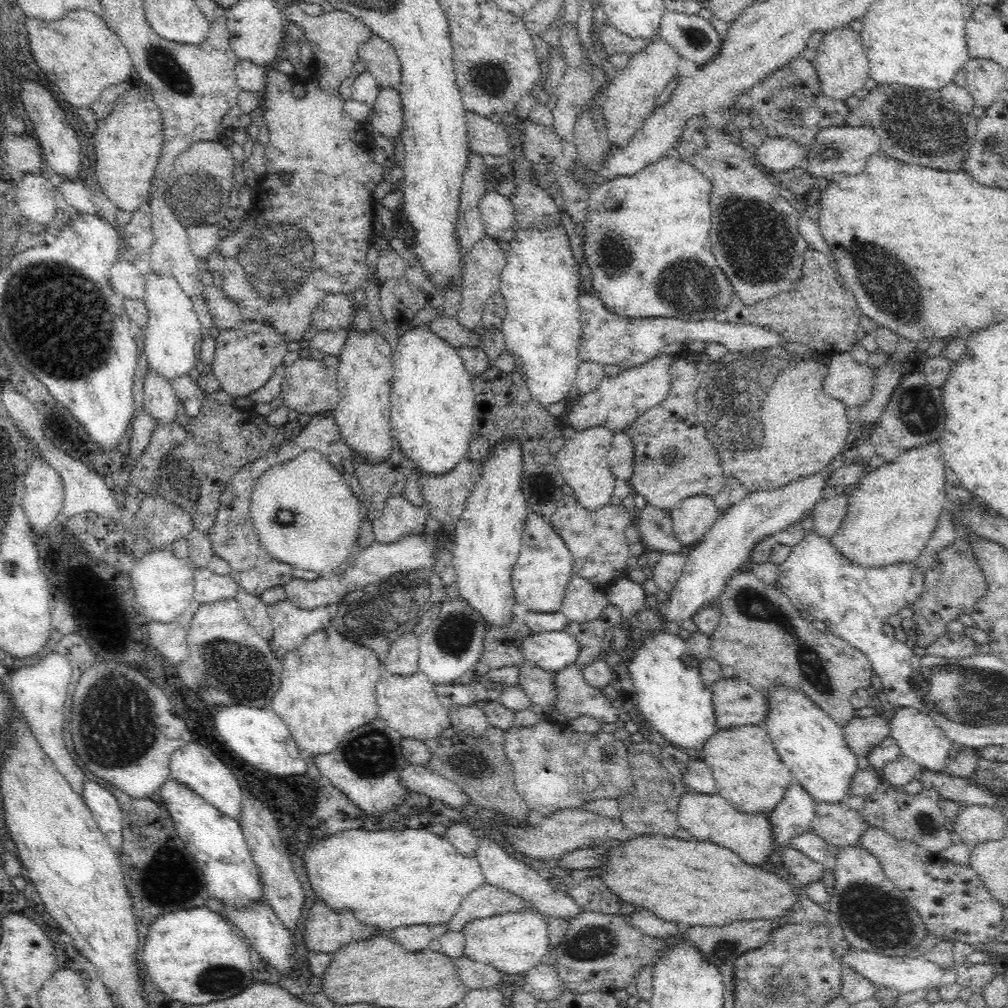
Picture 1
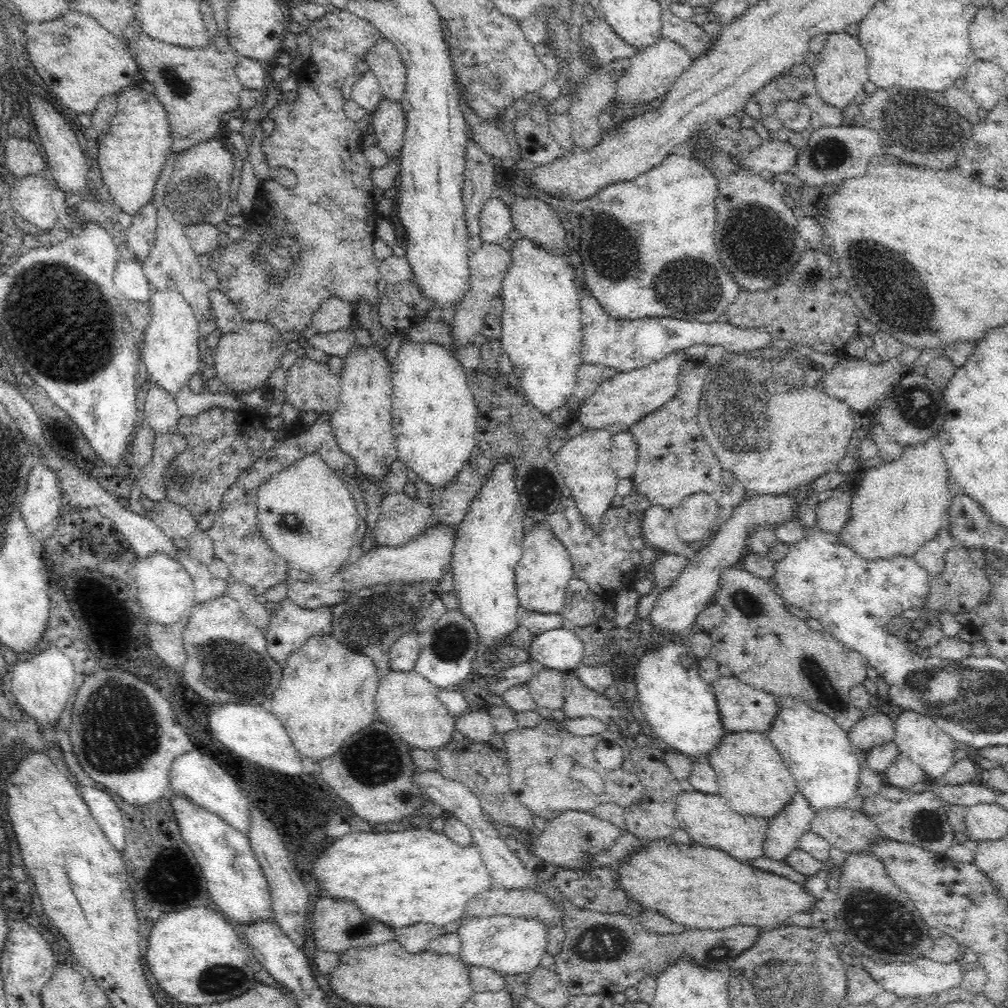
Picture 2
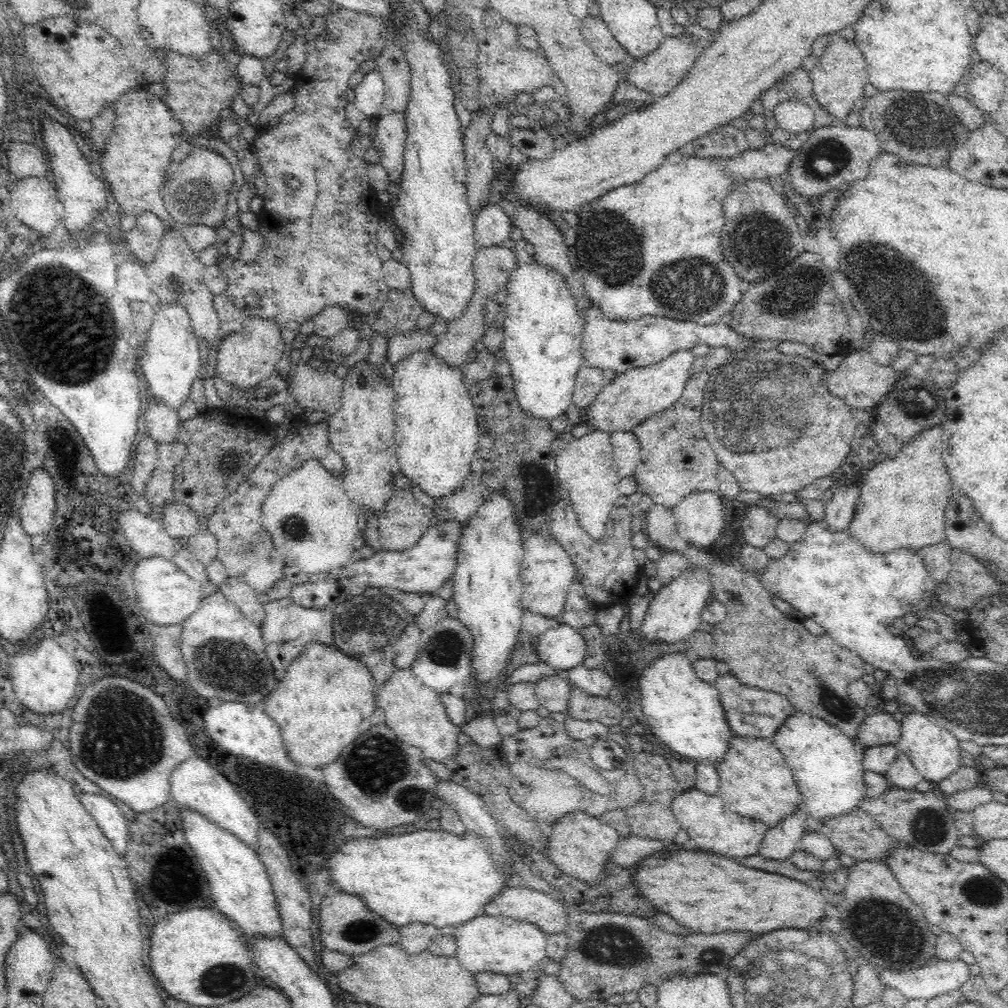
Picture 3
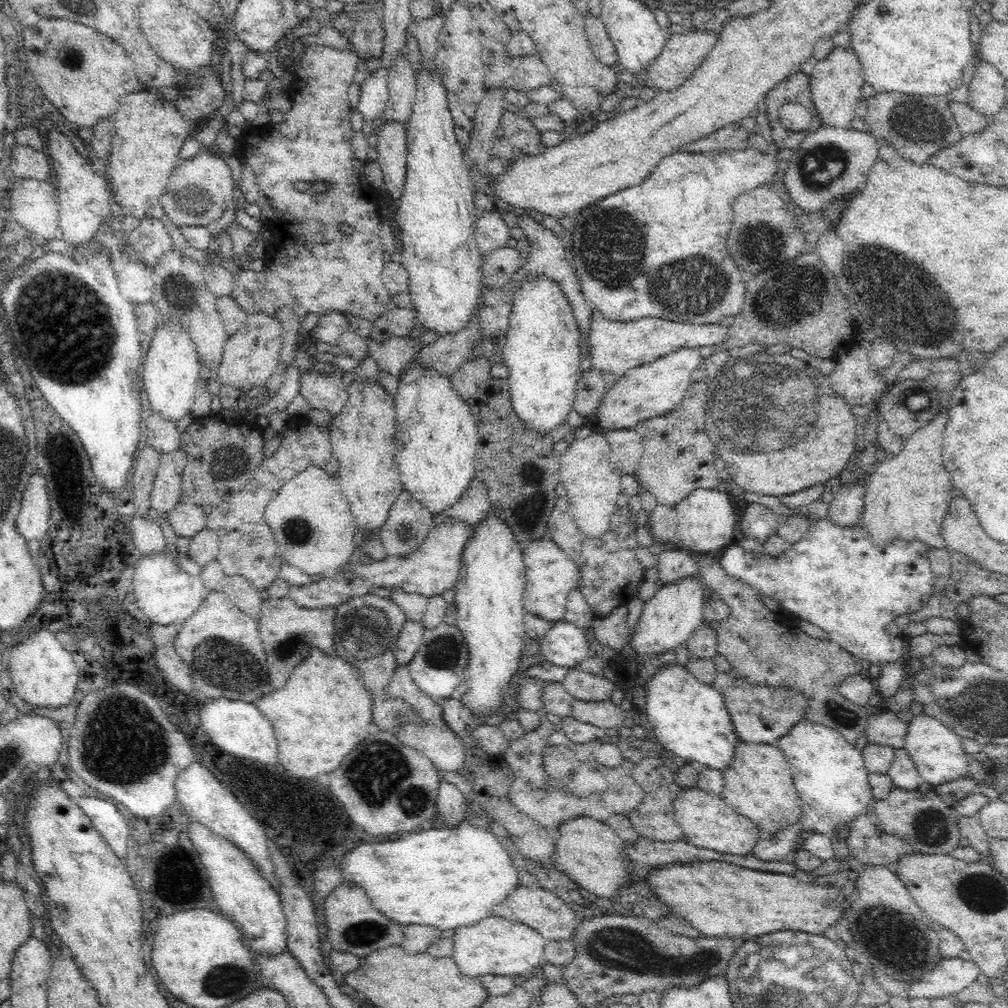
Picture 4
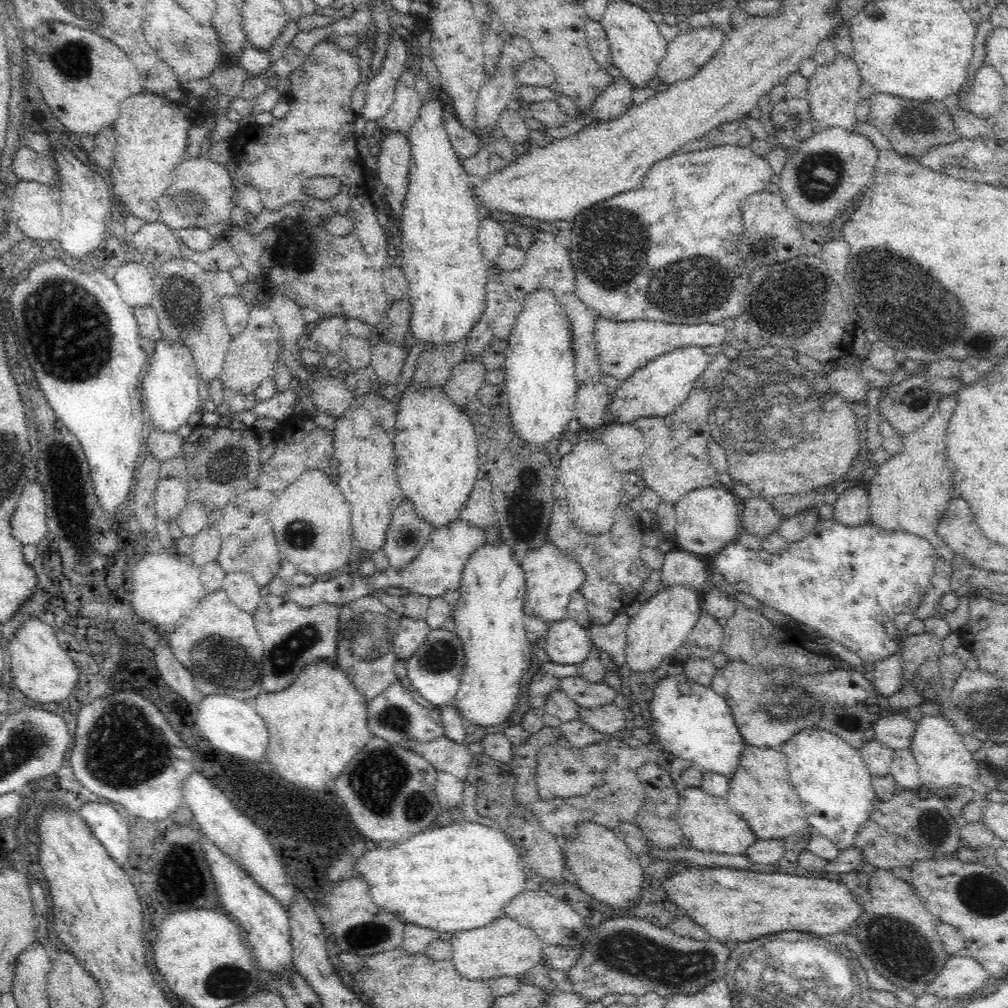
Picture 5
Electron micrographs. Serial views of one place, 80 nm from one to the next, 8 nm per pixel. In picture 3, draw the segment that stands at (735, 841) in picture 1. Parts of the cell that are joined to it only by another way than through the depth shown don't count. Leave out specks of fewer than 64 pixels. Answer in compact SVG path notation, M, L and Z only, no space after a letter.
M695 787L684 789L681 795L675 796L671 807L681 829L689 835L692 847L696 844L702 850L712 850L732 858L758 854L758 846L769 829L760 821L732 812L719 795L709 795Z

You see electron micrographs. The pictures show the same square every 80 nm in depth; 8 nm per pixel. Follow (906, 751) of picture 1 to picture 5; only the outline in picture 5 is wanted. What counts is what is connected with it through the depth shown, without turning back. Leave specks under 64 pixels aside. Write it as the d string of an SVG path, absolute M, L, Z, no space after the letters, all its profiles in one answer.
M924 715L917 722L909 749L919 764L922 789L930 791L962 785L974 789L979 794L988 791L979 779L978 769L981 762L972 757L972 752L966 749L958 729L942 715Z

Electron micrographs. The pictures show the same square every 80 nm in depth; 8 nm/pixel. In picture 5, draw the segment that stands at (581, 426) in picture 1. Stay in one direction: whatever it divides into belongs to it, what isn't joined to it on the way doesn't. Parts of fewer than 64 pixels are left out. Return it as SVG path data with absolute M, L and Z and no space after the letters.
M700 346L682 347L657 356L634 372L626 382L621 382L620 388L612 396L612 404L608 406L610 420L634 424L634 421L642 417L670 415L688 399L690 392L694 390L694 382L704 376L704 371L714 356Z

